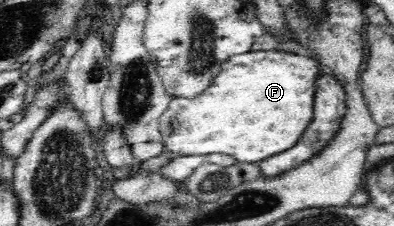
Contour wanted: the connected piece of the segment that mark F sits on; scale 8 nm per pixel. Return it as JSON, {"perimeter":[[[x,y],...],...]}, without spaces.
{"perimeter":[[[276,50],[249,51],[230,56],[219,65],[219,72],[208,82],[201,94],[186,98],[173,96],[169,106],[160,116],[160,133],[164,146],[174,156],[207,156],[227,154],[237,162],[253,164],[265,160],[278,152],[291,148],[295,140],[310,122],[315,100],[316,74],[319,61],[313,56],[297,56]]]}

